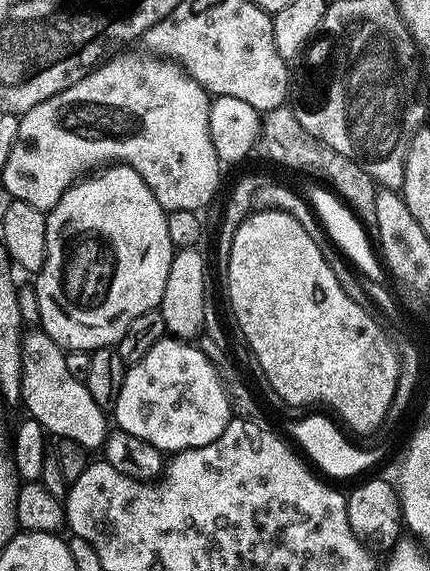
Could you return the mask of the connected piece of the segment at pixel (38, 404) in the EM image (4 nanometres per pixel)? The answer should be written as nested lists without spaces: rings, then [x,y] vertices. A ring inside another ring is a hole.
[[[30,330],[22,337],[22,399],[29,419],[40,422],[51,437],[71,440],[87,450],[101,449],[106,443],[108,416],[92,402],[85,383],[72,378],[66,352],[47,332]]]

